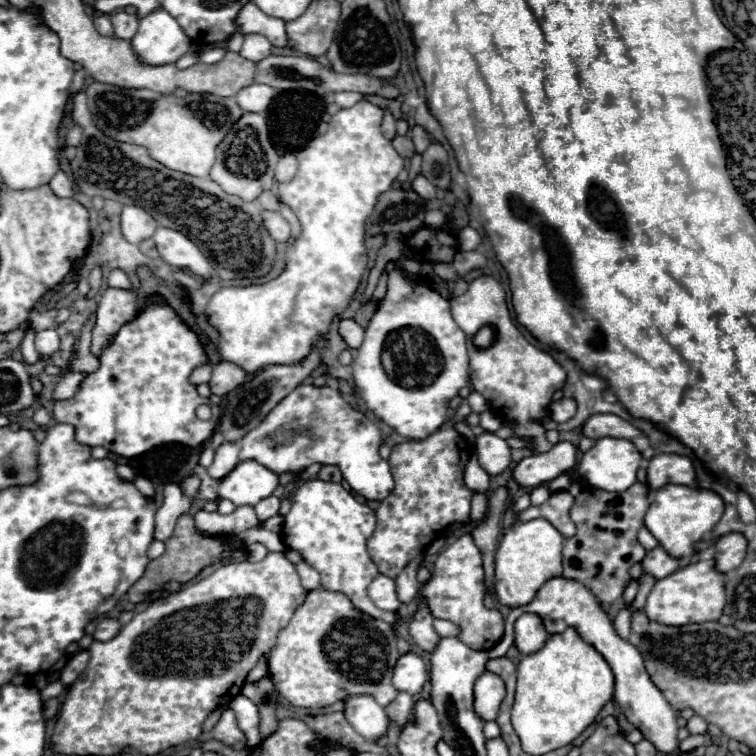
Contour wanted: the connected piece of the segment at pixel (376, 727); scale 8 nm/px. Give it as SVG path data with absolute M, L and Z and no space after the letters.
M348 696L346 702L346 720L352 728L366 740L380 740L388 730L386 710L372 700L372 696Z

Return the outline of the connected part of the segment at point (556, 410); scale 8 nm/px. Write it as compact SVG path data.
M562 398L558 402L552 402L548 414L556 422L568 422L576 414L576 400L574 398Z

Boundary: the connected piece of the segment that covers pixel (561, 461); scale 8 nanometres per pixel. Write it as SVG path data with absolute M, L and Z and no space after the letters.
M558 442L546 454L532 454L524 458L516 470L514 478L522 486L540 486L546 484L576 466L578 450L570 442Z

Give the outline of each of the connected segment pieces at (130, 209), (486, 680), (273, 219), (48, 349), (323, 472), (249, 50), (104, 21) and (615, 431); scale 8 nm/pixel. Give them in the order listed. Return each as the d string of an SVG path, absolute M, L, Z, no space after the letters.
M124 206L122 210L122 234L128 242L140 244L156 232L158 224L140 206Z
M484 672L474 684L474 708L484 720L494 720L498 716L500 702L506 696L506 684L500 676Z
M264 210L264 212L262 212L262 220L264 220L264 226L266 226L268 234L270 234L276 242L288 242L288 240L290 240L290 224L288 224L278 212Z
M54 328L36 332L34 342L36 342L36 350L40 356L52 356L60 348L60 336Z
M325 465L319 471L318 478L324 481L340 483L342 481L342 474L337 466Z
M248 34L244 38L240 54L244 58L252 60L252 62L260 62L264 56L270 54L270 48L272 48L272 44L264 36L260 36L260 34Z
M106 14L102 16L96 16L94 18L94 24L96 24L96 30L102 34L102 36L114 36L114 28L112 28L112 22Z
M596 414L596 416L590 416L586 420L586 424L582 426L582 434L588 436L588 438L606 438L606 436L612 436L612 438L636 438L642 434L642 430L638 430L634 424L626 422L624 418L616 416L616 414Z

